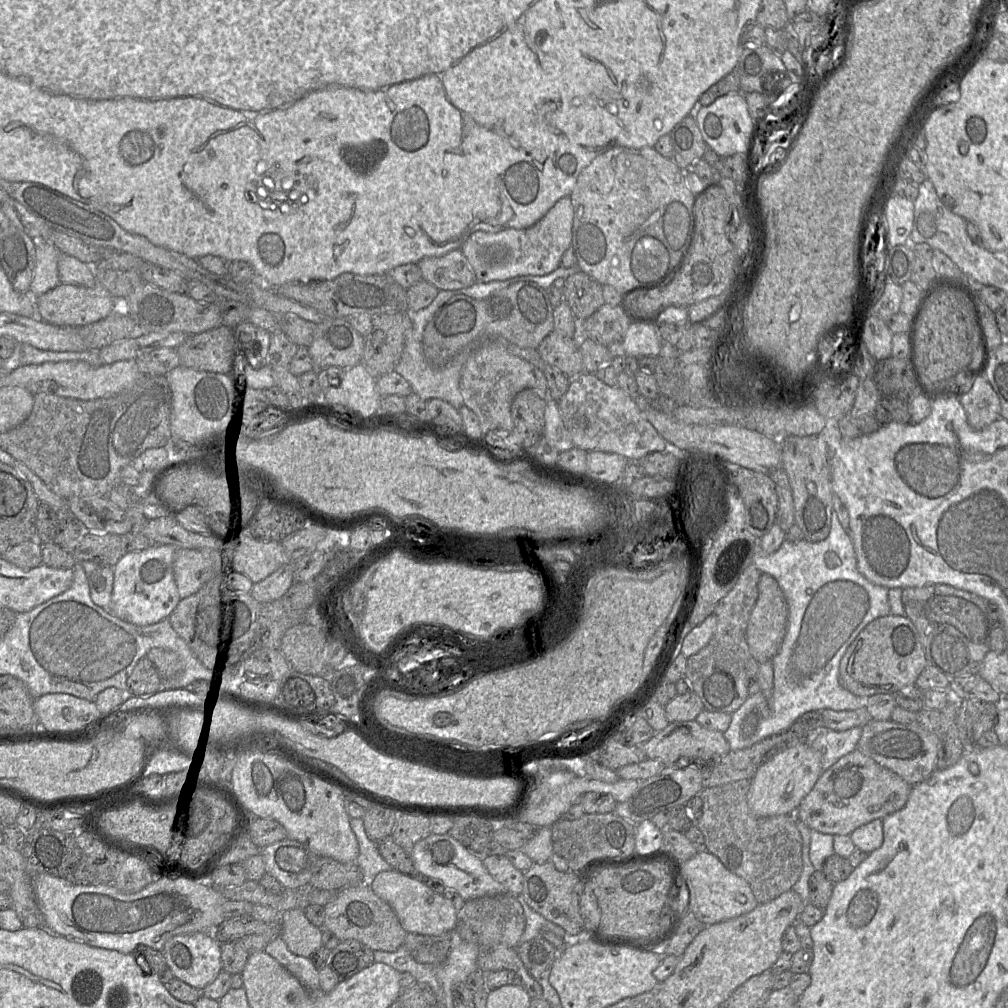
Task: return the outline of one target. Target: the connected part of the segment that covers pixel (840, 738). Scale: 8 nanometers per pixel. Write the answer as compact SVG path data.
M853 727L845 731L826 729L805 741L821 754L822 770L825 771L857 748L861 734L862 727Z

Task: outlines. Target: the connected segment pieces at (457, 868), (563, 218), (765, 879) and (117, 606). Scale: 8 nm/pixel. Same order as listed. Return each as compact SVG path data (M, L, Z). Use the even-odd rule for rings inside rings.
M430 833L414 845L410 857L419 876L440 880L446 889L456 890L464 900L508 894L507 889L487 871L483 861L449 834Z
M565 196L534 225L525 229L506 228L497 232L475 231L460 250L475 274L476 281L504 281L516 276L542 276L556 270L563 253L572 243L573 206Z
M742 779L725 785L704 788L699 796L703 801L703 811L696 822L705 838L704 849L715 855L732 873L746 880L758 902L768 903L781 894L792 890L802 872L802 837L796 826L794 814L759 817L748 806L748 792L751 780Z
M157 544L151 545L142 551L125 553L113 567L114 579L109 613L136 626L148 626L168 619L180 601L173 572L176 549L184 548L175 548L173 545L168 544Z

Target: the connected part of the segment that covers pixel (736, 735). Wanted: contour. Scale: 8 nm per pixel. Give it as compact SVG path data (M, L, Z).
M837 512L831 513L829 535L822 541L798 542L784 540L771 554L764 553L757 542L753 565L761 573L770 574L778 582L788 606L787 631L778 653L772 659L774 686L773 695L767 699L760 691L750 695L742 706L731 714L729 728L723 733L731 751L749 748L761 740L787 730L797 718L809 711L856 710L866 707L868 697L859 697L845 689L839 681L840 661L861 630L876 618L889 615L888 590L867 580L857 569L853 541L842 527Z

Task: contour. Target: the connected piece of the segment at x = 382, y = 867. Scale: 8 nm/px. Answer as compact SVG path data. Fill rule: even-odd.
M350 818L350 826L359 845L359 855L356 864L360 868L365 881L371 881L383 871L389 871L393 867L380 855L377 843L367 836L362 818Z

